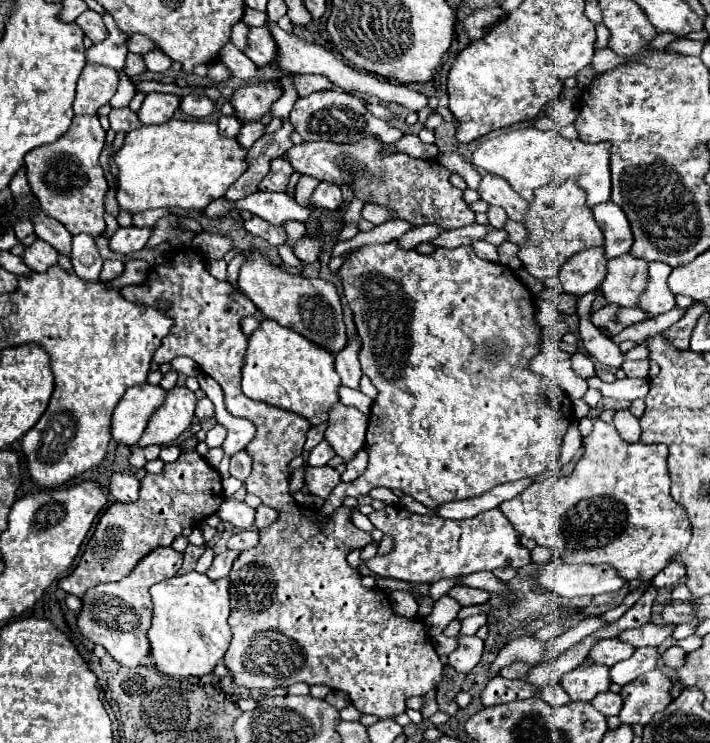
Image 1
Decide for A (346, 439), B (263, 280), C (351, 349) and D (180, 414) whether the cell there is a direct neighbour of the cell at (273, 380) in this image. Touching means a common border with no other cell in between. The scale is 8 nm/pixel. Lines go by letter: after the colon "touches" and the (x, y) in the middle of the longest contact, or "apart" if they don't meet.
A: touches (329, 409)
B: touches (301, 335)
C: touches (336, 371)
D: apart

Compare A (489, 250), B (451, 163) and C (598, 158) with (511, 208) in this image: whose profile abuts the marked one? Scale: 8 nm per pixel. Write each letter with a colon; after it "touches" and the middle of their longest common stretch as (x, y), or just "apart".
A: apart
B: touches (480, 182)
C: touches (508, 185)

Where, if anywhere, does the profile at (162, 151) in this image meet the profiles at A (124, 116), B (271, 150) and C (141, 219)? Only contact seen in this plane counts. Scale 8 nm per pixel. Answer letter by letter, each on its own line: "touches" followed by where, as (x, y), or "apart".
A: touches (134, 129)
B: touches (241, 175)
C: touches (150, 209)

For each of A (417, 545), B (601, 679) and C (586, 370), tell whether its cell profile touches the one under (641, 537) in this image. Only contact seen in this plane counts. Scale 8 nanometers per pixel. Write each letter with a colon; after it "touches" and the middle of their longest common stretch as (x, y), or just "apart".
A: touches (509, 520)
B: apart
C: apart

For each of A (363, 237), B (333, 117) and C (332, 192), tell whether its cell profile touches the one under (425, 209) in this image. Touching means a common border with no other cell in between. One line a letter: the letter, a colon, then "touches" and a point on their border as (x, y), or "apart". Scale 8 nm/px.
A: touches (405, 220)
B: touches (346, 143)
C: touches (331, 182)

